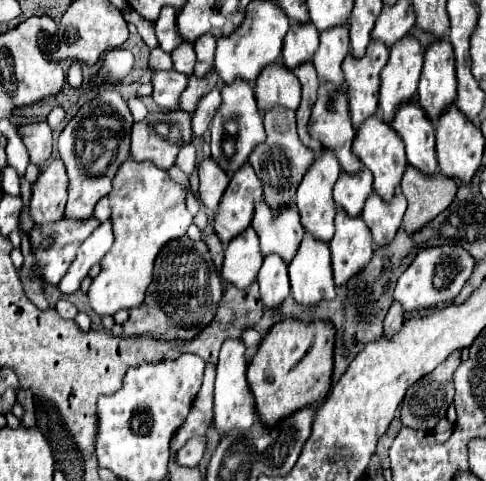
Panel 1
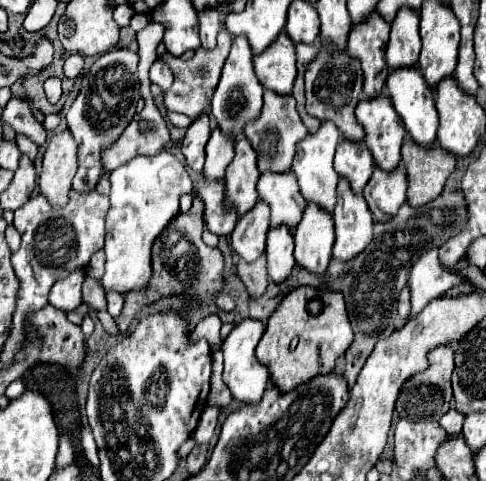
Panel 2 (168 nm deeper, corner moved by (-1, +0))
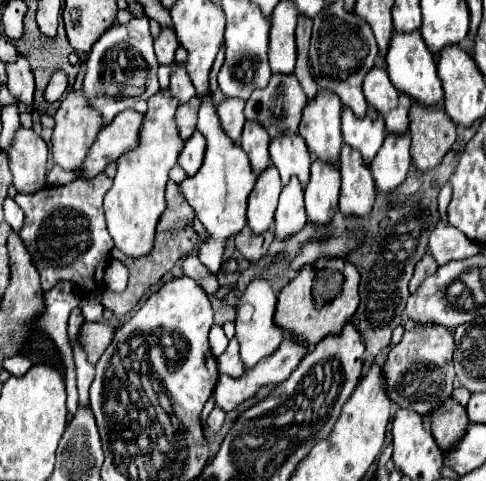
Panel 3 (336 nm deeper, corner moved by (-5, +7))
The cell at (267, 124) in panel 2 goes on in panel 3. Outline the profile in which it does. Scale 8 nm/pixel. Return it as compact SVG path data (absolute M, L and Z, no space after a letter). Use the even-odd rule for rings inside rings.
M271 76L267 88L253 92L253 96L245 102L245 118L247 120L255 120L259 122L271 140L281 138L285 134L295 134L303 116L303 108L305 108L307 96L303 92L303 88L299 86L295 76Z

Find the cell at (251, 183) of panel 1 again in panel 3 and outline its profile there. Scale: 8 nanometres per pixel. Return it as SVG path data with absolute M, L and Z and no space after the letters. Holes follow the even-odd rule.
M253 120L245 122L241 144L243 152L249 156L251 170L255 176L259 176L269 166L269 136L265 136L265 128L261 124L253 124Z

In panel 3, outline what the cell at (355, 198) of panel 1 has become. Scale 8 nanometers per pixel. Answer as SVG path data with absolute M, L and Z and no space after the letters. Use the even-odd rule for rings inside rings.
M343 108L341 134L343 142L357 150L365 164L371 164L385 140L385 126L381 116L377 116L373 108L369 108L365 118L355 118L353 112L349 112L349 108Z

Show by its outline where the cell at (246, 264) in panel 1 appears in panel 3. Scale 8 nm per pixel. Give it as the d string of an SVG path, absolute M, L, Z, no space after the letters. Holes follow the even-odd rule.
M269 166L261 176L257 176L255 188L249 194L247 224L255 236L271 228L279 194L281 194L281 180L277 176L277 170Z

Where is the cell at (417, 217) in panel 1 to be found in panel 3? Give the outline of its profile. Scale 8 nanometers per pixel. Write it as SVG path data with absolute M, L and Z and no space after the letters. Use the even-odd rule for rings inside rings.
M417 104L411 106L409 122L411 162L419 172L429 172L455 144L455 126L443 108L417 108Z

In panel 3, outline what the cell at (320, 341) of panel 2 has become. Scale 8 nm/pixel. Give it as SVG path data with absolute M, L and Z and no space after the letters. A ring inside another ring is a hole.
M345 262L343 276L345 276L343 292L333 302L327 302L321 310L317 310L313 306L313 298L311 298L315 270L313 270L313 266L303 266L297 272L297 276L279 294L279 302L277 302L277 310L275 310L275 326L281 328L285 334L289 334L297 344L301 344L309 350L313 350L327 334L337 336L343 330L343 326L353 320L357 304L359 304L359 300L357 300L357 272L353 270L353 266L349 262Z

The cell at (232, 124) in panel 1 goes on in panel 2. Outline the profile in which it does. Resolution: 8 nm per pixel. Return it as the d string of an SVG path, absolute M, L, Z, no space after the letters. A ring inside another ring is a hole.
M239 35L237 39L233 39L229 59L225 61L219 85L211 101L211 111L217 119L217 125L223 129L223 133L239 139L243 135L243 125L259 115L261 105L263 105L263 87L253 71L253 49L249 47L245 35Z

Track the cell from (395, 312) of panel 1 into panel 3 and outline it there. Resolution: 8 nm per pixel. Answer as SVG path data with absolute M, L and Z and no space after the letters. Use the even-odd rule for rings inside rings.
M427 252L427 256L425 256L421 262L417 262L415 274L413 274L411 282L409 282L409 292L413 294L413 292L421 286L421 282L423 282L427 276L431 276L437 268L439 268L439 266L437 266L437 262L435 262L435 260L433 260L433 256Z

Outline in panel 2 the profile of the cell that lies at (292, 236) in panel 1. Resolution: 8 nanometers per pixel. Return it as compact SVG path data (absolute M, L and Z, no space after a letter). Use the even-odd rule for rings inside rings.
M265 171L257 183L259 199L267 201L271 207L271 225L287 223L291 229L301 221L305 199L301 199L301 189L297 187L297 177L293 171L285 175L273 175L273 171Z

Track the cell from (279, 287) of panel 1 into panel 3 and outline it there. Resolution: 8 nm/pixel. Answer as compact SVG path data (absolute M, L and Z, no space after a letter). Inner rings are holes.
M293 180L283 188L279 196L279 206L275 212L275 236L287 240L301 232L305 226L305 206L303 206L303 188L299 180Z

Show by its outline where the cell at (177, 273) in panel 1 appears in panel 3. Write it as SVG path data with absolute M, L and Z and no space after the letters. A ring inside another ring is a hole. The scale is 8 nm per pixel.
M169 182L169 188L167 188L167 208L157 224L157 236L155 236L155 246L153 246L153 252L149 256L145 256L143 260L129 260L127 256L121 256L121 252L113 250L113 256L119 258L127 270L129 270L129 284L125 288L125 292L121 294L111 294L111 292L103 292L101 296L101 302L105 308L113 310L113 314L117 318L125 316L127 312L131 312L139 298L145 294L145 290L153 284L157 284L181 258L189 256L195 248L199 248L201 240L193 228L193 220L195 220L195 214L193 214L193 208L189 206L189 202L185 200L185 196L181 196L181 190L175 182Z

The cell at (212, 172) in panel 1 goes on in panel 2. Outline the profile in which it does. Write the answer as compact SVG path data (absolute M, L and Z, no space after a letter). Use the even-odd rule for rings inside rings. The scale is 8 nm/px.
M213 129L211 139L207 143L207 159L205 159L203 175L205 177L223 177L233 155L235 155L233 139L225 139L221 131Z

